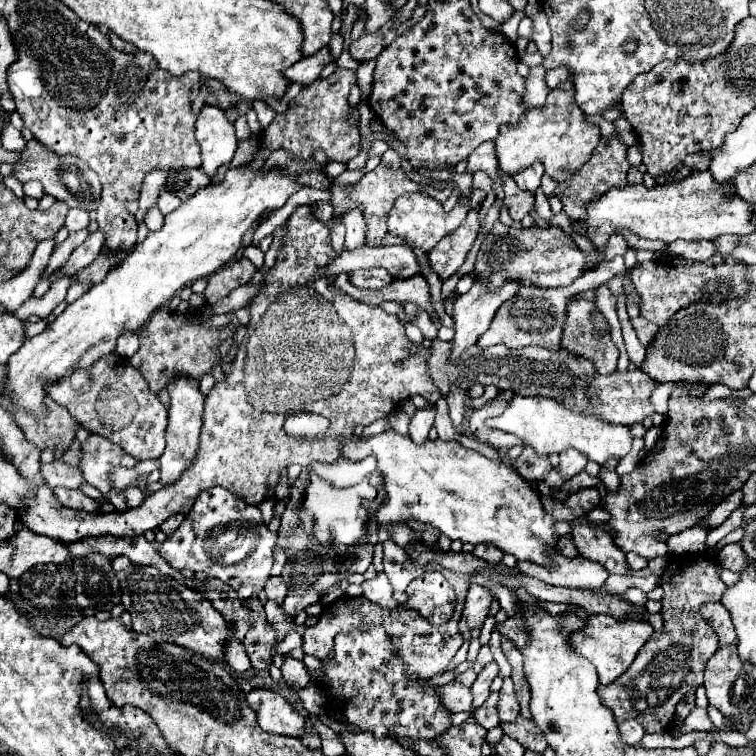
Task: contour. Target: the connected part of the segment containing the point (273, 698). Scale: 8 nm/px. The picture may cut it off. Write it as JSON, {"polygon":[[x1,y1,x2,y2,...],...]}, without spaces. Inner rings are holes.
{"polygon":[[254,688,245,697,250,708,256,712,262,730,296,738,304,734,304,718,294,710,292,704,286,702,286,698,282,698,274,690]]}

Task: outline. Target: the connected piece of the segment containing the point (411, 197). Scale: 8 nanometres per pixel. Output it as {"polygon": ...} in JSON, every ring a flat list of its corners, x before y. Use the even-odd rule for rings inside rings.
{"polygon":[[412,192,412,194,402,194,390,214,388,214,388,232,396,234,396,236,402,236,406,240,412,240,416,242,416,246,424,252,432,250,446,234,450,234,452,230,456,230,462,220,466,218,466,212,468,212,468,202,470,202,470,194,466,196,460,196,458,204,454,206,452,212,444,212,442,204,438,200,434,200,430,194,426,192]]}

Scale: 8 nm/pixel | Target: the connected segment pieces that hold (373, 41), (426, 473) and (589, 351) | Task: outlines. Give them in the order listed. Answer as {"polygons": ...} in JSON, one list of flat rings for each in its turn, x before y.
{"polygons":[[[364,30,358,40,350,42,350,56,356,62,372,60,382,52,382,40,384,40,384,32,382,30,376,30,376,32]],[[386,430,370,440,356,438,342,448,344,458,362,460,366,456,376,456,378,470,384,476,386,496,382,506,376,512,376,520,380,524,400,524,408,520,416,520,420,524,430,524,438,528,450,540,470,542,470,544,490,544,500,548,504,554,514,554,518,560,530,560,540,566,550,566,552,556,558,554,558,534,554,532,554,518,544,510,540,496,534,488,508,464,500,460,490,460,474,450,466,450,458,442,442,442,428,440,418,446,410,440,410,436,400,436,394,430]],[[570,302,566,308,562,348,592,360,600,374,612,374,618,362,618,348,610,340,610,332,594,330,594,316,604,318,594,302]]]}

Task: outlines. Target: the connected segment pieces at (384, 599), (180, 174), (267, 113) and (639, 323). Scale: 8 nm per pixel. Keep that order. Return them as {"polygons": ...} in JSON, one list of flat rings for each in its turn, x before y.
{"polygons":[[[380,572,372,580,364,580,362,588,364,588,364,596,368,600,378,602,384,608,394,608,396,606,396,600,392,596,392,584,386,580,386,572]],[[182,168,182,170,172,170,168,172,168,182,166,190,178,196,182,202,186,202,190,196,196,194,198,188,210,184,212,180,200,170,200,168]],[[260,100,253,101,253,109,257,114,261,126,263,129,266,129,274,119,276,112,268,104]],[[638,316,638,318,630,320,630,322,632,322,632,328,634,328,636,334,638,334,638,340,640,340,644,346,648,346,650,340,654,338,652,334,656,334,658,328,656,328,652,322,648,322,646,318,642,318,642,316]]]}

